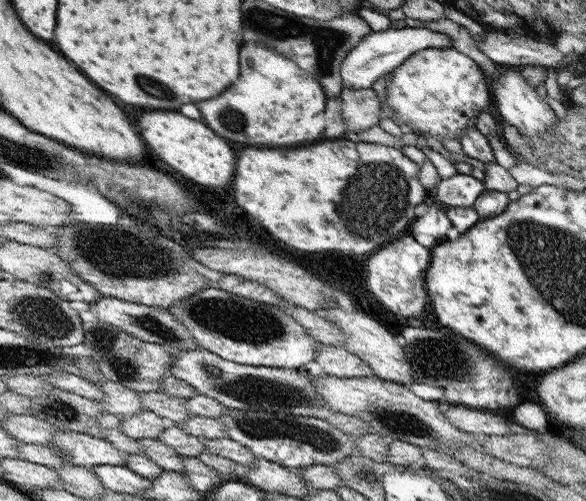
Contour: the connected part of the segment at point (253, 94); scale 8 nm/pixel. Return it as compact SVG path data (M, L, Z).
M244 43L238 51L238 63L240 63L240 75L228 89L224 89L214 99L196 103L202 119L214 133L236 143L280 143L280 145L262 145L262 147L288 147L288 143L314 141L322 135L322 127L324 127L322 109L326 97L318 81L310 77L309 71L302 71L302 68L290 59L278 55L276 51L260 43Z

